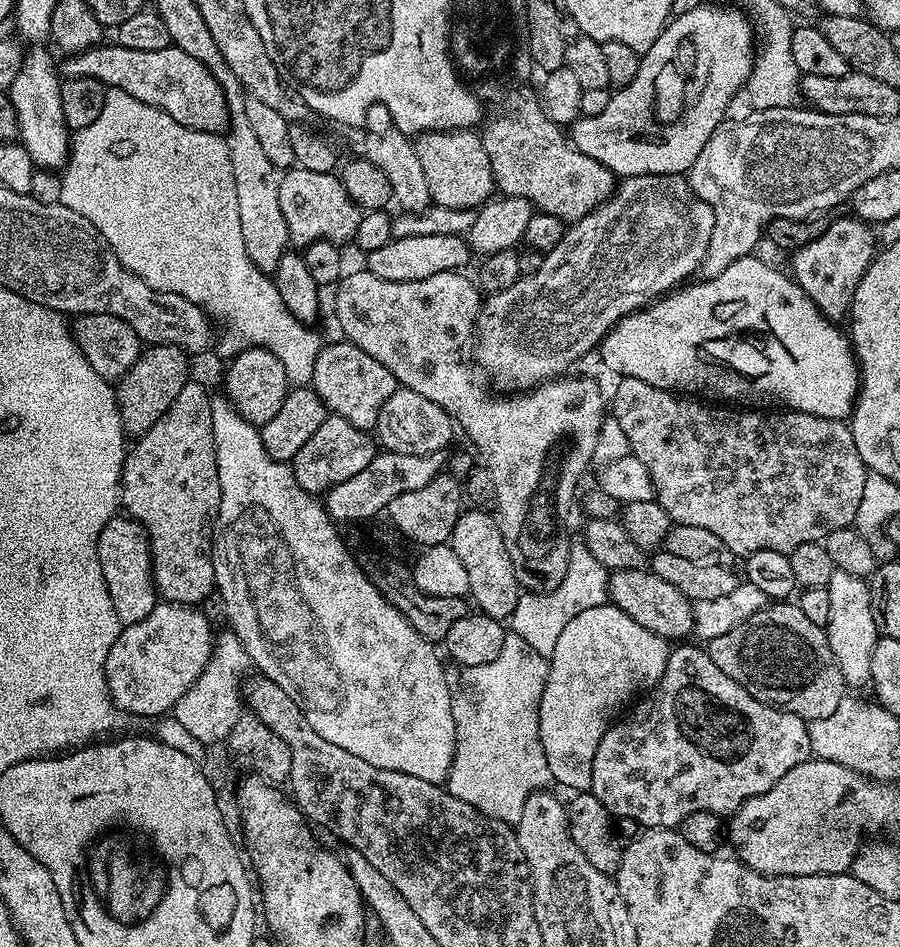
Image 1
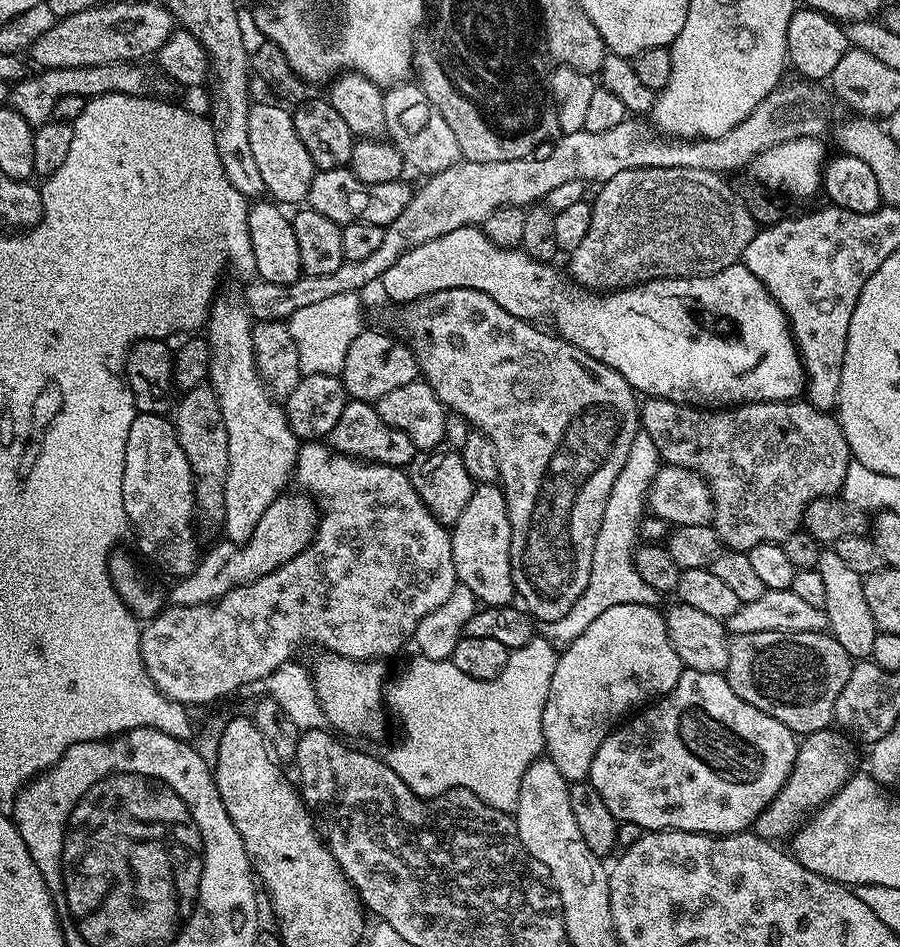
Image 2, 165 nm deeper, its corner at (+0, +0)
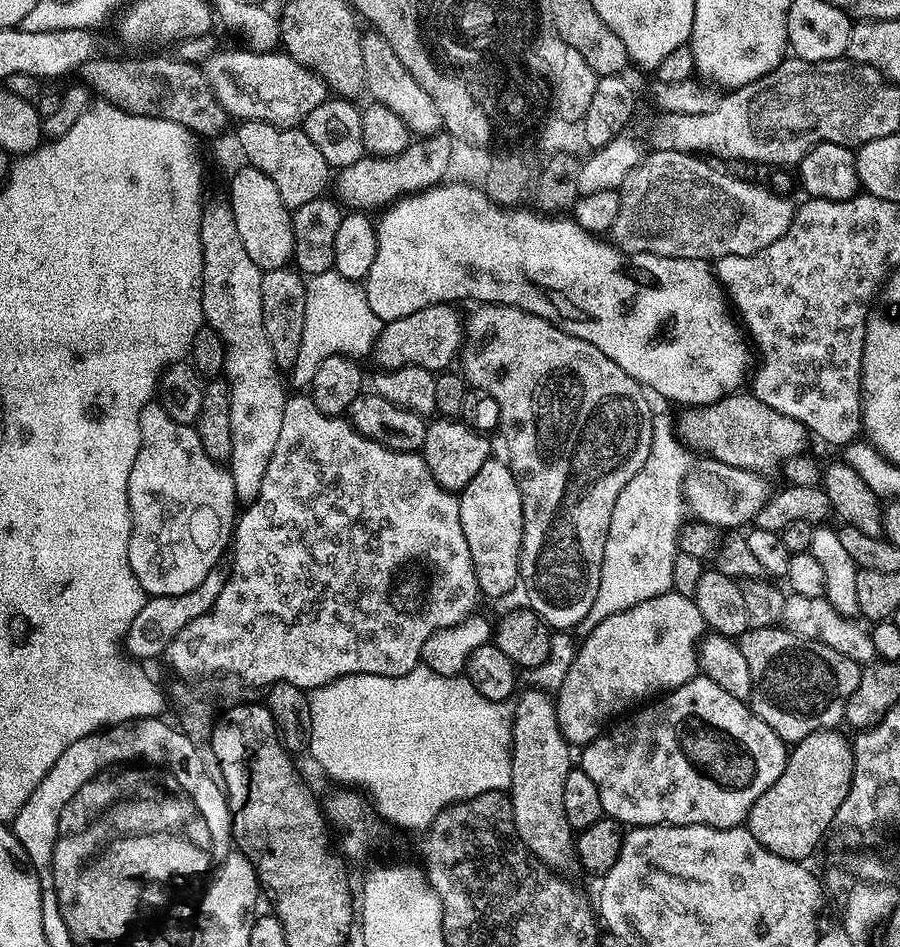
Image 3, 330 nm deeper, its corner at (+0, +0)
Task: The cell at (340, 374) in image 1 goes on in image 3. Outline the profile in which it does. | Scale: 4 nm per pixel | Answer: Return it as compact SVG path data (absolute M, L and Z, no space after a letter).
M435 304L434 306L426 306L422 310L414 310L414 314L410 314L406 318L387 321L383 331L380 332L379 339L376 340L374 360L380 363L377 365L381 369L401 368L407 364L410 366L422 366L433 374L439 374L451 369L455 360L457 363L466 341L466 320L464 316L463 318L460 317L460 312L456 308L459 307L452 304Z

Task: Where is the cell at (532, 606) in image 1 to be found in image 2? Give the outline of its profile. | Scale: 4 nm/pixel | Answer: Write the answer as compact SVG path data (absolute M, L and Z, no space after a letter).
M642 430L637 432L634 446L630 446L630 454L626 458L626 466L622 466L622 470L618 470L618 478L614 478L614 486L610 486L610 498L606 498L606 511L602 513L602 526L598 526L600 548L594 548L594 551L596 560L600 560L600 564L596 564L596 568L590 566L590 582L586 582L586 590L582 590L578 602L574 602L574 606L570 606L570 610L566 610L566 614L562 618L547 621L543 625L544 639L549 640L557 650L567 648L570 642L574 642L574 638L578 638L578 634L582 634L582 630L586 630L586 626L590 626L590 622L594 622L594 618L598 618L598 614L610 610L610 606L622 606L623 604L656 606L661 603L659 601L662 600L661 593L656 592L655 588L648 586L642 580L642 574L635 568L633 560L634 549L638 544L638 525L646 512L648 487L652 484L654 474L660 467L662 467L662 461L654 446L654 438L650 438L650 434L646 434Z

